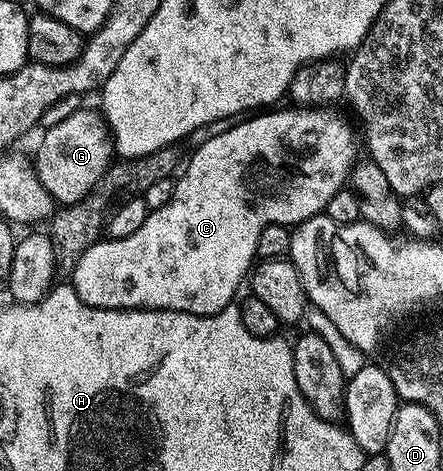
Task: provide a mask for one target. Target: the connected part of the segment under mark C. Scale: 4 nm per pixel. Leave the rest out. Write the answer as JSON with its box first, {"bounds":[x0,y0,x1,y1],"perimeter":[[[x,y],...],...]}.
{"bounds":[72,106,356,316],"perimeter":[[[289,106],[290,108],[279,107],[277,110],[262,110],[257,114],[251,115],[249,118],[239,119],[232,126],[232,130],[228,130],[224,134],[216,134],[212,138],[208,138],[208,142],[197,145],[193,149],[194,153],[190,156],[190,161],[185,164],[181,169],[180,175],[174,180],[174,193],[172,198],[168,198],[168,202],[164,202],[164,206],[153,209],[148,214],[148,218],[144,218],[144,226],[140,226],[140,230],[136,230],[132,234],[128,234],[128,238],[120,238],[119,240],[112,240],[109,238],[103,238],[98,241],[98,243],[93,244],[88,250],[84,250],[84,254],[80,258],[80,262],[76,262],[74,271],[72,273],[72,286],[76,290],[76,294],[80,299],[83,300],[88,306],[93,308],[125,308],[127,310],[149,310],[151,312],[187,312],[188,314],[196,314],[197,316],[211,316],[216,314],[220,310],[227,308],[229,304],[235,303],[236,297],[234,295],[238,292],[238,287],[243,287],[244,281],[249,277],[252,271],[252,265],[255,263],[256,257],[258,256],[258,243],[260,242],[260,230],[264,230],[264,226],[269,224],[285,224],[287,226],[297,226],[303,224],[308,218],[325,213],[326,207],[328,206],[328,198],[332,198],[332,194],[336,194],[342,187],[347,183],[349,170],[352,166],[355,154],[354,153],[354,136],[356,140],[356,132],[349,128],[340,117],[334,113],[334,110],[327,110],[326,108],[303,108],[301,106]]]}

